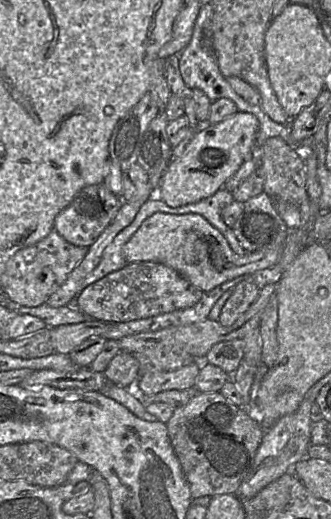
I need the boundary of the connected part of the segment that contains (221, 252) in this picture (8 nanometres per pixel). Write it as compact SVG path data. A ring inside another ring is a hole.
M155 212L143 221L131 239L123 246L128 263L157 262L166 265L203 292L242 275L252 275L274 266L283 246L274 246L244 256L235 254L221 232L200 214L168 214Z

